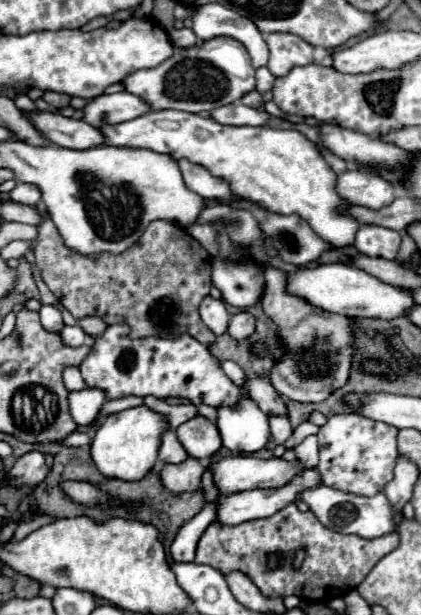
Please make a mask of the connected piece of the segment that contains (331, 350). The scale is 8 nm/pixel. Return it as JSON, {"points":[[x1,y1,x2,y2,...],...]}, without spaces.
{"points":[[266,269,266,289,260,299,264,313,278,325,278,335,284,339,286,357,274,363,270,379,274,389,288,399,300,403,318,403,348,381,352,363,350,319,312,307,300,297,286,293,286,273,280,269]]}

